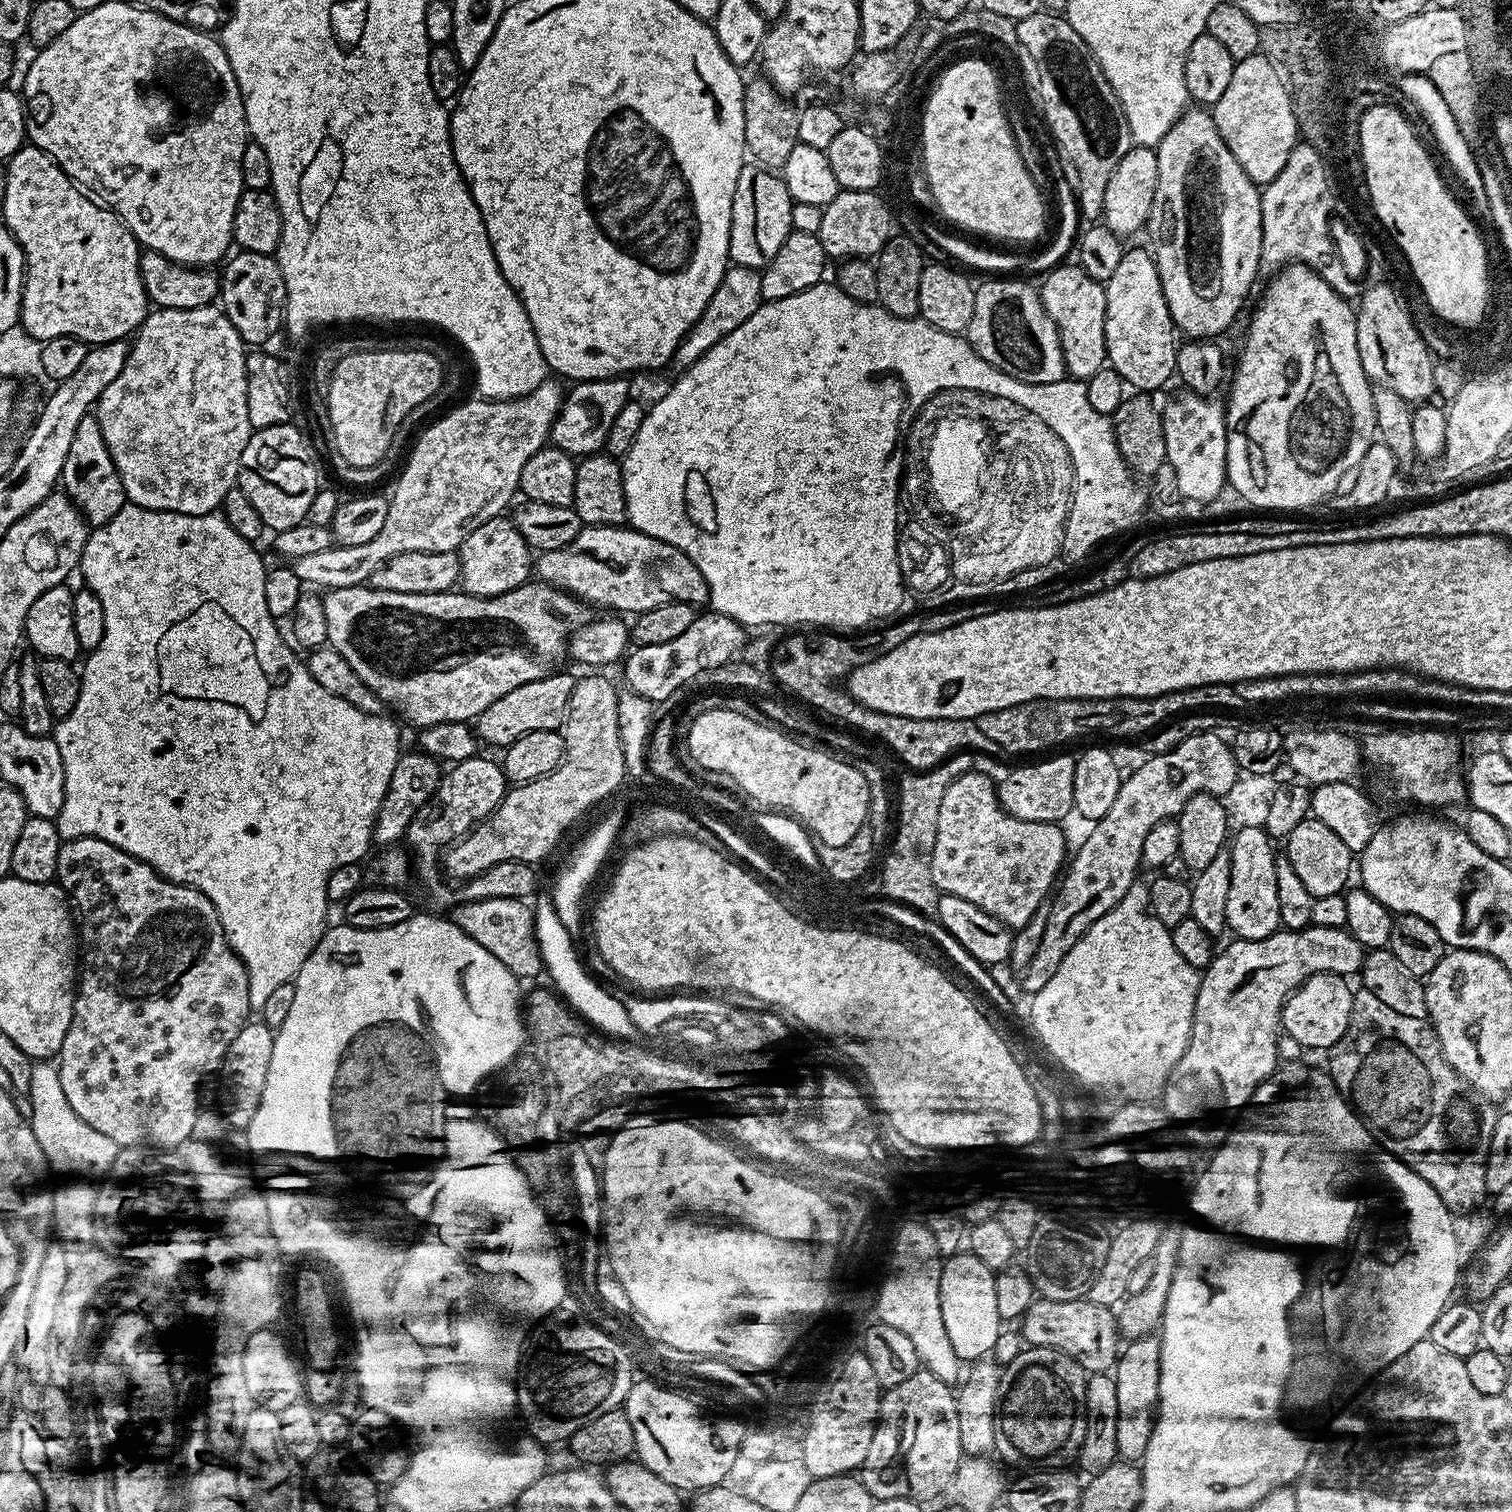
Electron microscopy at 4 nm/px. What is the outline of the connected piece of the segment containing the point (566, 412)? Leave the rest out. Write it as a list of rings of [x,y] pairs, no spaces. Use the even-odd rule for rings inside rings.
[[[613,378],[577,383],[573,387],[576,389],[567,393],[564,404],[560,407],[560,413],[556,415],[556,421],[552,423],[551,443],[573,458],[603,453],[614,420],[630,400],[628,382],[624,378]]]

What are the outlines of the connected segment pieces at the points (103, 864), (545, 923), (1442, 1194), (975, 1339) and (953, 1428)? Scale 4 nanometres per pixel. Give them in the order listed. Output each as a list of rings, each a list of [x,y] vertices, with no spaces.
[[[83,836],[77,840],[63,841],[58,850],[58,866],[56,867],[56,880],[65,893],[70,897],[71,903],[74,905],[75,911],[78,913],[78,940],[82,945],[82,963],[78,968],[78,987],[75,991],[76,1001],[74,1002],[74,1010],[72,1011],[72,1021],[70,1022],[70,1030],[66,1030],[66,1038],[60,1047],[60,1054],[58,1057],[58,1067],[61,1076],[63,1093],[66,1094],[66,1099],[70,1102],[71,1109],[83,1122],[92,1126],[94,1130],[99,1133],[112,1138],[114,1142],[119,1144],[124,1150],[140,1150],[143,1144],[149,1144],[149,1149],[160,1150],[156,1148],[176,1148],[187,1145],[188,1141],[192,1139],[192,1131],[194,1130],[194,1122],[196,1121],[196,1114],[198,1111],[198,1097],[200,1094],[200,1084],[207,1076],[219,1073],[224,1063],[224,1055],[226,1050],[230,1050],[230,1042],[234,1042],[234,1038],[238,1038],[238,1030],[242,1030],[245,1024],[249,1023],[250,1009],[252,1003],[250,1002],[250,990],[248,989],[248,975],[246,974],[246,966],[236,957],[236,952],[228,944],[226,934],[222,930],[222,922],[218,918],[218,910],[214,906],[214,902],[210,902],[210,898],[206,898],[206,894],[202,894],[196,888],[192,888],[189,884],[175,884],[173,880],[166,880],[159,872],[156,872],[146,862],[142,862],[138,858],[134,858],[128,852],[123,852],[118,846],[114,846],[110,842],[102,842],[93,836]]]
[[[544,896],[544,898],[538,899],[536,904],[534,903],[533,916],[535,918],[536,941],[544,964],[543,969],[546,974],[548,972],[552,980],[550,981],[551,985],[560,998],[581,1017],[586,1020],[588,1018],[614,1038],[630,1040],[635,1035],[637,1036],[638,1029],[631,1020],[623,1001],[619,997],[616,998],[609,994],[584,970],[574,950],[573,935],[569,934],[564,928],[564,924],[560,922],[550,896]]]
[[[1363,986],[1357,987],[1352,993],[1350,1024],[1346,1026],[1346,1032],[1342,1034],[1342,1038],[1338,1038],[1338,1042],[1330,1049],[1327,1056],[1326,1071],[1332,1077],[1334,1086],[1340,1092],[1340,1097],[1359,1116],[1373,1140],[1385,1152],[1390,1153],[1395,1160],[1402,1161],[1410,1170],[1414,1170],[1414,1174],[1418,1174],[1426,1182],[1430,1182],[1430,1186],[1434,1186],[1438,1198],[1442,1198],[1442,1202],[1448,1207],[1449,1212],[1453,1214],[1470,1212],[1485,1203],[1484,1196],[1489,1195],[1486,1186],[1486,1158],[1490,1154],[1490,1138],[1494,1134],[1494,1122],[1498,1115],[1498,1108],[1495,1103],[1485,1102],[1479,1095],[1474,1094],[1473,1089],[1468,1087],[1468,1083],[1452,1069],[1450,1062],[1446,1062],[1446,1058],[1442,1054],[1442,1046],[1438,1042],[1438,1034],[1432,1029],[1428,1020],[1410,1018],[1407,1014],[1398,1014],[1398,1010],[1386,1006],[1386,1002],[1381,1002],[1378,999],[1378,994],[1374,994],[1370,989]]]
[[[971,1251],[947,1257],[940,1269],[940,1297],[942,1298],[942,1322],[946,1322],[946,1338],[962,1362],[983,1360],[991,1353],[1002,1331],[998,1314],[998,1302],[994,1298],[993,1269],[988,1268]]]
[[[921,1370],[881,1395],[880,1415],[872,1430],[870,1450],[866,1450],[864,1463],[858,1469],[858,1479],[875,1499],[910,1498],[927,1502],[947,1493],[963,1452],[962,1438],[958,1438],[958,1410],[953,1389],[942,1382],[942,1378],[934,1378],[934,1374]]]

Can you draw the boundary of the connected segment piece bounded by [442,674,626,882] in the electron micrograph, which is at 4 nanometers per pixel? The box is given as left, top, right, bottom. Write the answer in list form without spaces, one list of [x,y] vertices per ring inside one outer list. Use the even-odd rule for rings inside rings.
[[[588,674],[592,676],[580,676],[577,679],[574,690],[570,694],[570,702],[568,703],[568,715],[565,716],[562,725],[562,735],[564,737],[564,760],[551,772],[546,774],[542,778],[534,778],[534,782],[526,782],[525,784],[517,784],[509,787],[505,791],[504,797],[500,799],[500,804],[497,805],[495,810],[481,821],[472,831],[461,837],[456,843],[452,844],[451,847],[443,853],[442,856],[442,868],[453,876],[456,882],[467,882],[473,880],[475,876],[481,876],[482,873],[490,871],[494,866],[499,864],[530,864],[533,866],[539,865],[539,860],[544,860],[556,847],[560,844],[560,839],[591,810],[595,804],[600,804],[607,801],[609,798],[615,797],[621,790],[620,783],[626,780],[626,769],[624,766],[624,751],[622,750],[622,738],[620,737],[620,727],[618,726],[618,702],[620,701],[621,693],[616,692],[616,688],[607,680],[604,676],[596,676],[600,674]]]

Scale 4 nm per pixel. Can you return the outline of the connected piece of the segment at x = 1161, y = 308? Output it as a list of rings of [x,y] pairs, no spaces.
[[[1129,247],[1114,274],[1110,274],[1104,284],[1104,289],[1107,363],[1124,379],[1129,389],[1140,394],[1156,394],[1176,372],[1178,339],[1162,294],[1155,256],[1147,247]]]

